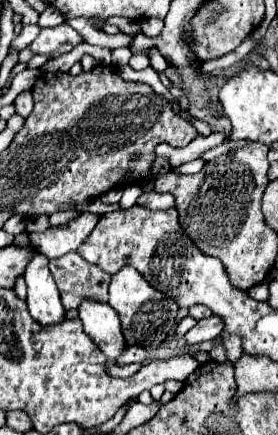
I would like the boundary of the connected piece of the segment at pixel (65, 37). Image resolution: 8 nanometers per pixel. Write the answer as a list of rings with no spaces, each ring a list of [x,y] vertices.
[[[63,22],[55,28],[41,28],[41,34],[27,48],[33,54],[55,58],[63,52],[69,52],[79,42],[83,42],[83,38],[67,22]]]

